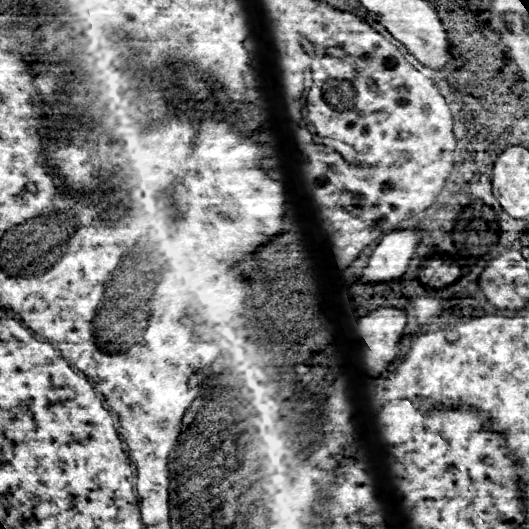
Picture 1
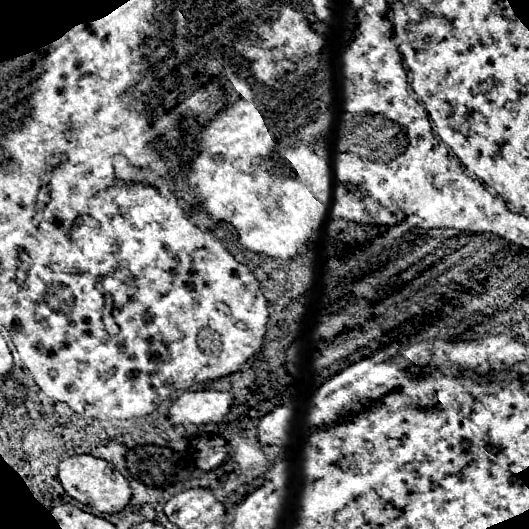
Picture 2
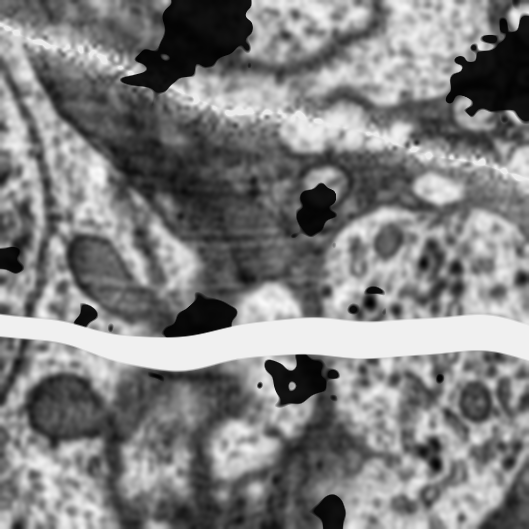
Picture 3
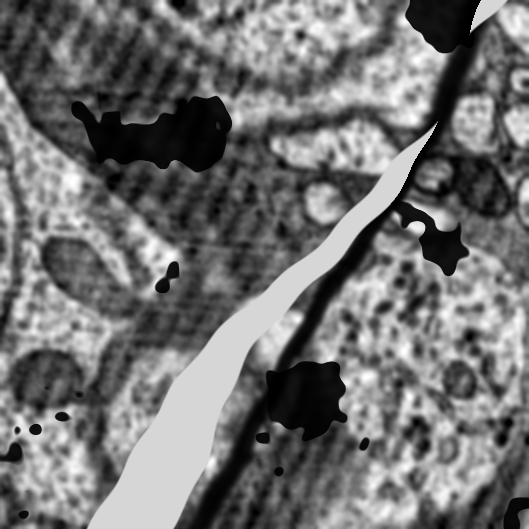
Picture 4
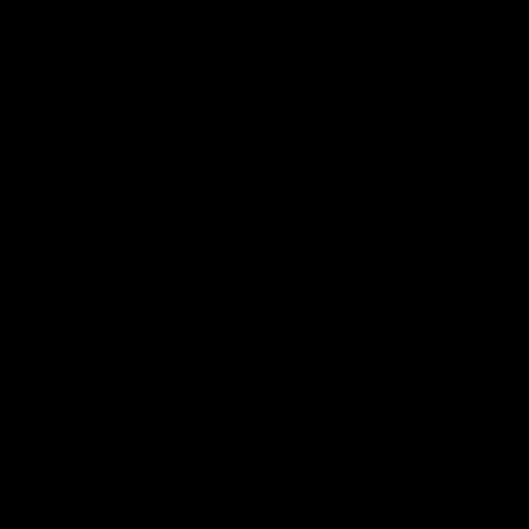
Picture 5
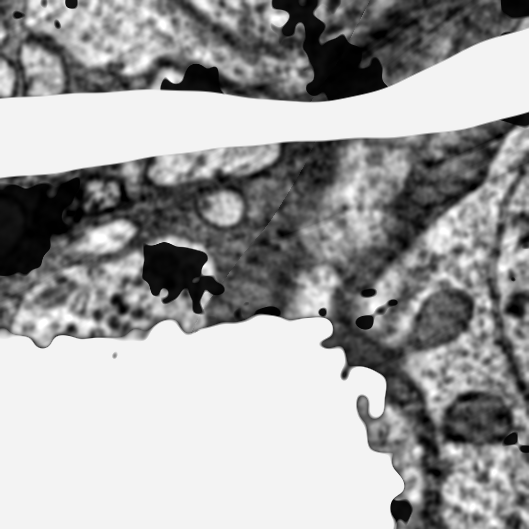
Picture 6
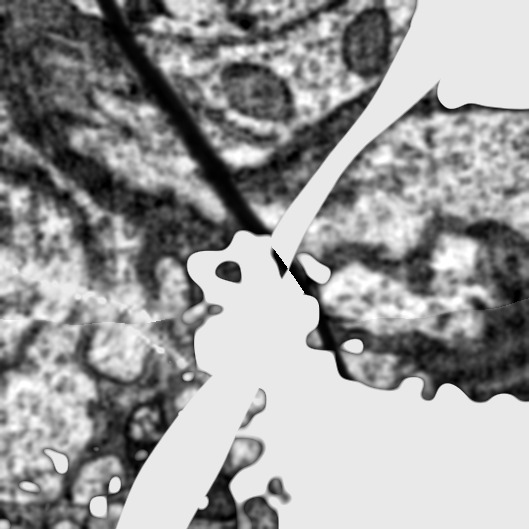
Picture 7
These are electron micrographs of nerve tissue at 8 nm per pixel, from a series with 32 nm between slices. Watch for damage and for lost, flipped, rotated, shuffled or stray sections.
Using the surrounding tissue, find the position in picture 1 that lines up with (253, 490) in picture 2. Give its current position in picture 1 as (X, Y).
(462, 323)

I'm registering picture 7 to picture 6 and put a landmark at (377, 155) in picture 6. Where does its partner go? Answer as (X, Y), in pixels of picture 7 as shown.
(139, 142)

